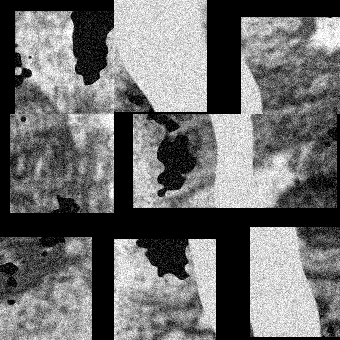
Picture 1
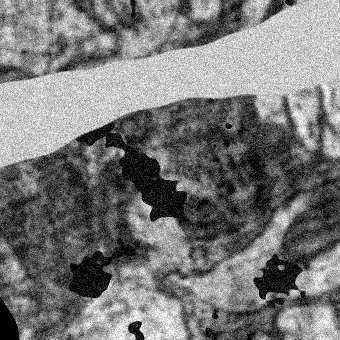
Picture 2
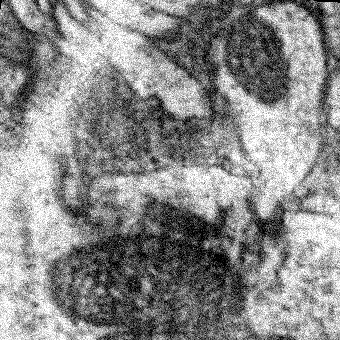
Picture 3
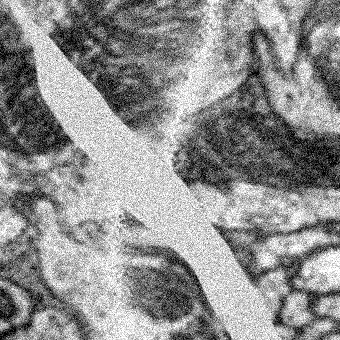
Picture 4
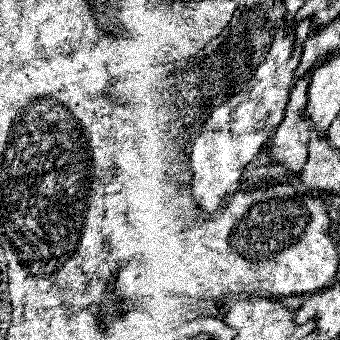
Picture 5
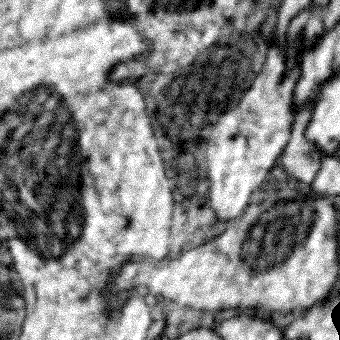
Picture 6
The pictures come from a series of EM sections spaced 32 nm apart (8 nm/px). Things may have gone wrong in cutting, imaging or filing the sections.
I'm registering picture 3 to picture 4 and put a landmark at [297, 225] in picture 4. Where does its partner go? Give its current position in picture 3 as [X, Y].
[131, 34]

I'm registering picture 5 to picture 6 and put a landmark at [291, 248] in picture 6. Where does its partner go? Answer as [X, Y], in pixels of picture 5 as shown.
[284, 244]

